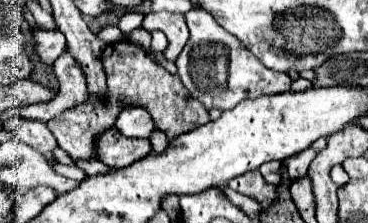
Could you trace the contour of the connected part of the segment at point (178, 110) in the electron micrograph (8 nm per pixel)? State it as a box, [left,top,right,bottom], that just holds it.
[46,41,208,159]

